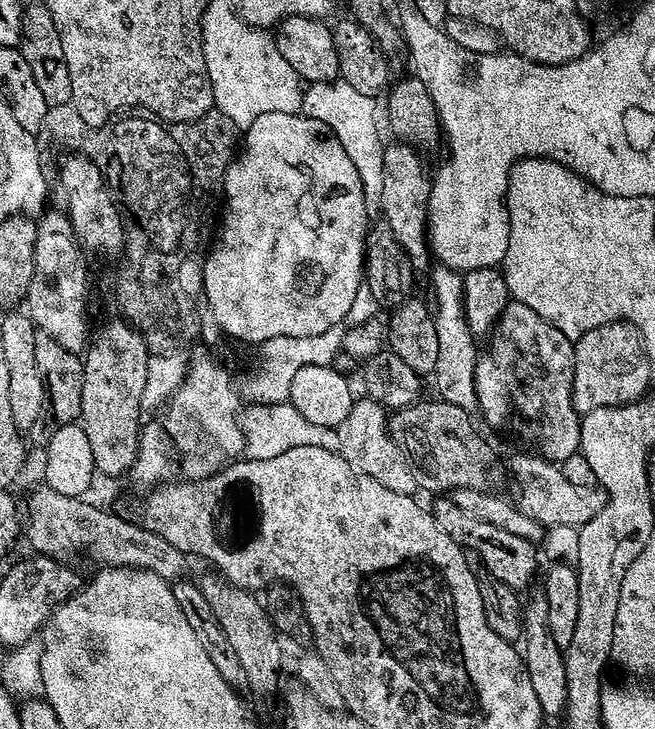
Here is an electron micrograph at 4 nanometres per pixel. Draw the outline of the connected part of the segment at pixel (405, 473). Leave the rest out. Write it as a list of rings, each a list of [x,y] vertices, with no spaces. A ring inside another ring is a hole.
[[[367,398],[357,399],[350,414],[346,414],[346,422],[335,428],[339,453],[342,458],[346,458],[346,462],[350,462],[354,471],[366,474],[376,482],[382,482],[382,486],[387,486],[390,490],[398,490],[398,494],[410,496],[417,491],[414,474],[407,456],[388,433],[388,417],[389,413],[378,402]]]

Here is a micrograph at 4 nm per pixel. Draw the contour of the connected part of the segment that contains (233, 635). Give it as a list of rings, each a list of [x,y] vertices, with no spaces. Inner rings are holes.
[[[222,574],[199,577],[198,583],[206,601],[218,618],[218,625],[230,642],[230,650],[238,654],[242,670],[249,678],[251,691],[257,696],[268,696],[277,691],[282,684],[280,671],[284,668],[284,648],[280,645],[281,633],[272,625],[272,617],[267,607],[256,601],[257,593],[247,588],[239,588],[229,582]]]

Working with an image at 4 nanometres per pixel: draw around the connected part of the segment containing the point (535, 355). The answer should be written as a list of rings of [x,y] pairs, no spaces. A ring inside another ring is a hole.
[[[518,300],[509,302],[487,337],[488,349],[479,353],[474,370],[474,390],[476,391],[476,408],[484,415],[484,420],[500,432],[509,432],[528,448],[529,451],[543,456],[552,463],[560,463],[570,458],[580,449],[581,413],[577,412],[572,401],[572,383],[576,367],[574,366],[574,344],[558,326],[554,326],[542,314],[530,310]]]

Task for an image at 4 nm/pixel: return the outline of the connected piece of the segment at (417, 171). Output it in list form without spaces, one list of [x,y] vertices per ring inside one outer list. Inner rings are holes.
[[[392,142],[384,149],[382,158],[382,198],[378,205],[383,223],[394,230],[394,238],[398,238],[398,246],[402,246],[413,269],[420,270],[430,261],[430,245],[428,242],[428,207],[430,206],[430,190],[432,181],[429,173],[424,173],[420,162],[421,153],[411,145]]]

